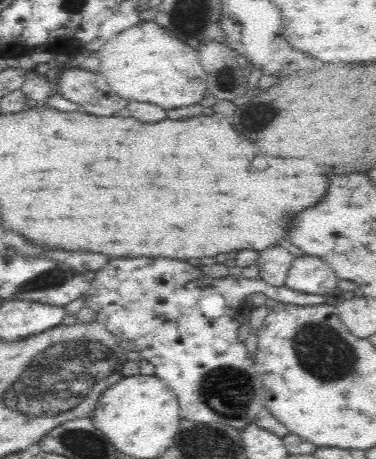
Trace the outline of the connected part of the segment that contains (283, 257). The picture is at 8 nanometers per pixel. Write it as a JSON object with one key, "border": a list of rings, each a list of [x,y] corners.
{"border":[[[282,245],[282,247],[267,247],[264,251],[258,252],[256,263],[258,277],[270,286],[284,286],[293,258],[292,254],[286,251],[285,245]]]}

